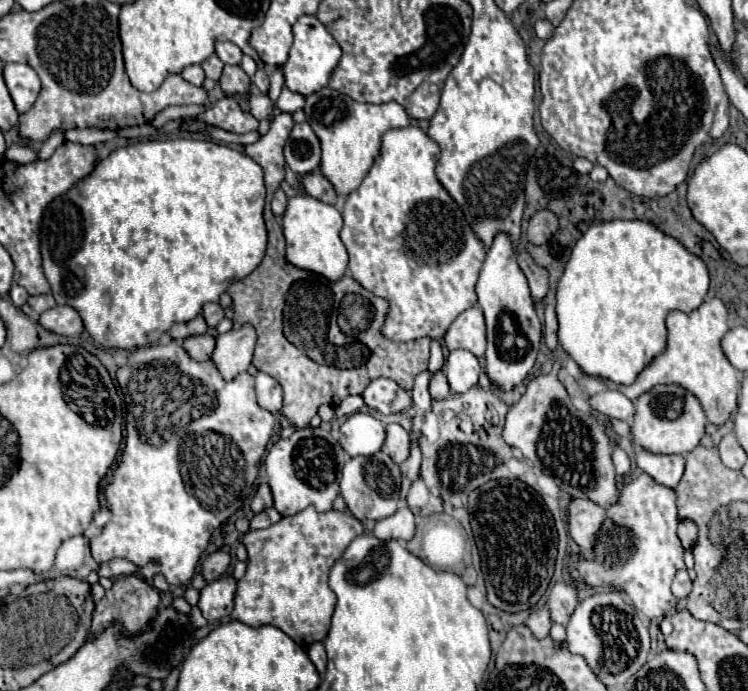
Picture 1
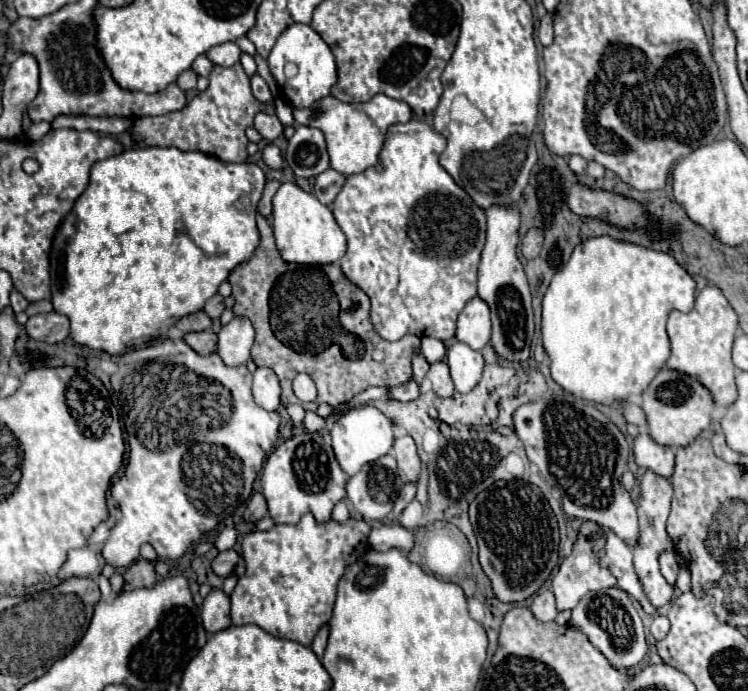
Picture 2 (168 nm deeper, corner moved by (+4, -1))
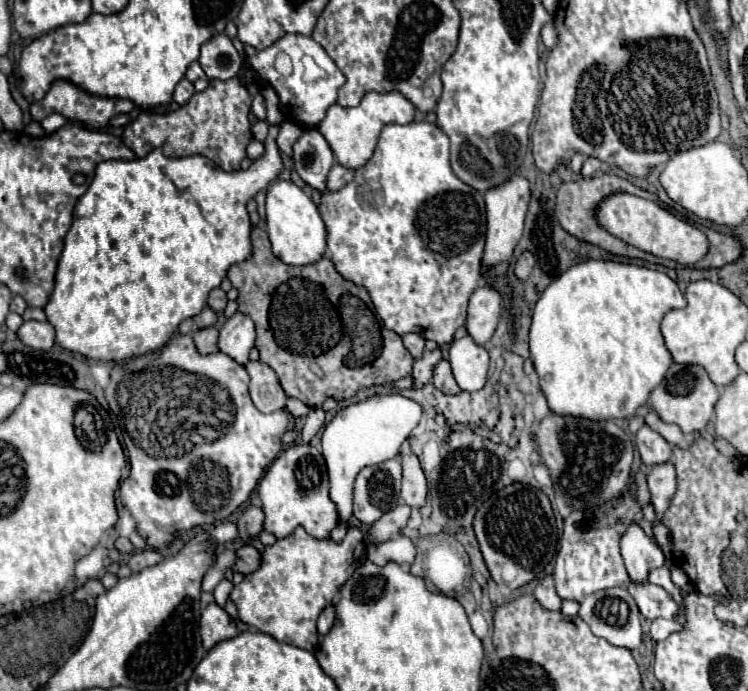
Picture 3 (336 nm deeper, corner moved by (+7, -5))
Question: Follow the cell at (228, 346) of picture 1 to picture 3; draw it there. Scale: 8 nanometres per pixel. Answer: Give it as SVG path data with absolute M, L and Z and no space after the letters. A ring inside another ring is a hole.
M236 312L222 326L218 348L220 352L224 352L226 356L244 366L248 362L252 346L254 346L254 322L246 314Z

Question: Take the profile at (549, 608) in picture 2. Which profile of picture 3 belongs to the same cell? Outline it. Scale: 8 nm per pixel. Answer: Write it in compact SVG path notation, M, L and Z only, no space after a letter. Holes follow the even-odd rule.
M546 576L540 580L540 584L536 586L534 590L534 598L540 602L540 606L544 610L550 610L550 612L558 612L560 610L560 604L562 600L558 598L556 590L554 590L554 580L552 576Z

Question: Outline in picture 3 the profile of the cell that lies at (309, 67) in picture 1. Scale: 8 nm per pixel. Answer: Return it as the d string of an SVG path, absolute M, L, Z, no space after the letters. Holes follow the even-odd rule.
M286 34L278 42L274 42L272 46L268 46L266 50L260 50L256 56L252 56L252 58L248 56L246 60L252 66L252 70L258 74L258 78L262 82L268 82L278 92L278 98L284 106L284 112L292 120L296 120L298 124L302 124L306 128L316 128L318 122L322 122L328 106L332 106L338 98L338 88L346 80L344 74L336 68L334 60L326 54L326 50L318 42L314 42L310 36L304 36L304 34ZM280 52L284 52L292 58L294 70L290 76L282 76L274 68L276 56Z

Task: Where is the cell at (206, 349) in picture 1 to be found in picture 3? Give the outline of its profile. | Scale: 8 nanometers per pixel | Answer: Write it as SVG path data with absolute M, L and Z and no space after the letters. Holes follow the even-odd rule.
M206 328L198 330L192 334L194 346L200 354L214 354L218 352L218 330L216 328Z

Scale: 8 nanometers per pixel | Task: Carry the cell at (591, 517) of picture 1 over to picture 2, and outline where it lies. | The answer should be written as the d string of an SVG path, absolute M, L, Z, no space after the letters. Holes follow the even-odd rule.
M605 528L601 530L607 534L607 552L601 558L601 564L605 564L611 570L611 574L617 578L617 586L625 590L629 596L633 596L647 614L657 614L657 608L645 598L641 580L637 578L631 548L621 538L611 534L609 530Z

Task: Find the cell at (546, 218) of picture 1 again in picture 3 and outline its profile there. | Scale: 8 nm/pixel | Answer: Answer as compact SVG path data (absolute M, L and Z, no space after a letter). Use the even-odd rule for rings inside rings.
M524 250L524 252L518 256L518 260L516 260L516 268L514 268L516 276L518 276L520 280L526 280L526 278L530 276L530 272L532 272L534 262L536 262L534 254L532 254L532 252L528 252L528 250Z

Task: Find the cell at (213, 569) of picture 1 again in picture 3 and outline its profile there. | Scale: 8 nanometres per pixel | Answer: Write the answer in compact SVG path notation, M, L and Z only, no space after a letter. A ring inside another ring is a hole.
M242 546L240 550L236 550L236 560L232 570L240 574L250 574L258 568L258 560L260 560L260 552L254 546Z

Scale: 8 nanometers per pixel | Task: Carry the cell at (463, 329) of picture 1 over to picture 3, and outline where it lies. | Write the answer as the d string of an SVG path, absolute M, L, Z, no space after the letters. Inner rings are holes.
M478 286L468 300L466 332L478 344L486 346L492 338L502 312L502 298L492 286Z

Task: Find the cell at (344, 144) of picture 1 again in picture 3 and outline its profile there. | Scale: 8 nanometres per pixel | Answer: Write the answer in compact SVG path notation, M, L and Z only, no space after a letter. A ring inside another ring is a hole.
M370 92L354 108L342 108L338 104L332 104L326 112L326 118L318 124L318 132L330 144L334 158L338 160L340 166L344 166L348 170L358 170L372 158L380 130L386 124L410 124L414 120L414 114L416 114L416 108L402 94L398 94L398 92L390 92L390 94Z

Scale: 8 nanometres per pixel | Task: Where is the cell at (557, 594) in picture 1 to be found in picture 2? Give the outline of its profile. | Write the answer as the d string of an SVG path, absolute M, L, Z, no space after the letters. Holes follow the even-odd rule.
M583 522L579 526L579 536L573 542L573 550L571 554L561 562L559 572L555 574L551 588L557 600L557 610L573 610L577 606L577 602L591 590L603 590L609 586L615 586L617 580L613 578L613 574L609 572L609 568L599 564L599 558L605 554L605 534L599 534L599 526L593 522Z

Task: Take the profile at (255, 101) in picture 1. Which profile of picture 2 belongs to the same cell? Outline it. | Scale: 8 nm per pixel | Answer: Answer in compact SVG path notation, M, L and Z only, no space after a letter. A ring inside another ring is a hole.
M259 112L255 116L255 128L265 140L275 140L275 138L279 138L283 134L283 124L279 122L279 118L275 114Z

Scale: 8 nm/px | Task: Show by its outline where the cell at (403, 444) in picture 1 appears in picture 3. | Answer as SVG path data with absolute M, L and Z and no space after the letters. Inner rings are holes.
M414 452L400 454L400 464L402 464L402 500L412 508L424 506L428 486L418 456Z

